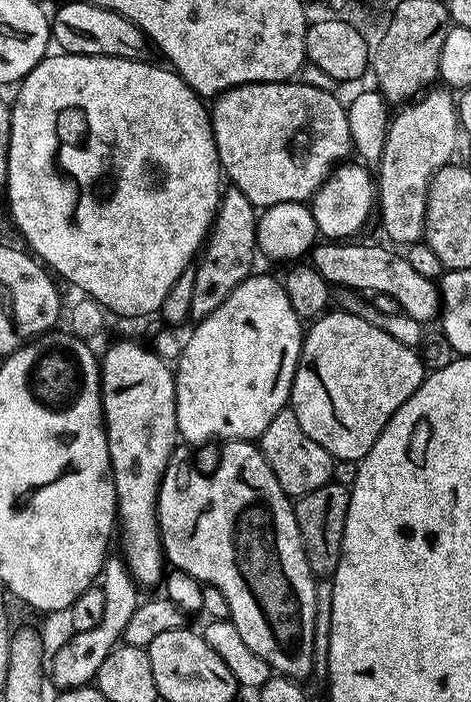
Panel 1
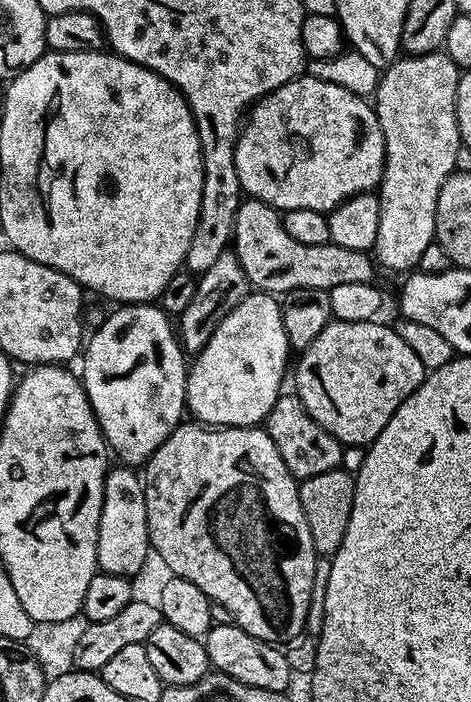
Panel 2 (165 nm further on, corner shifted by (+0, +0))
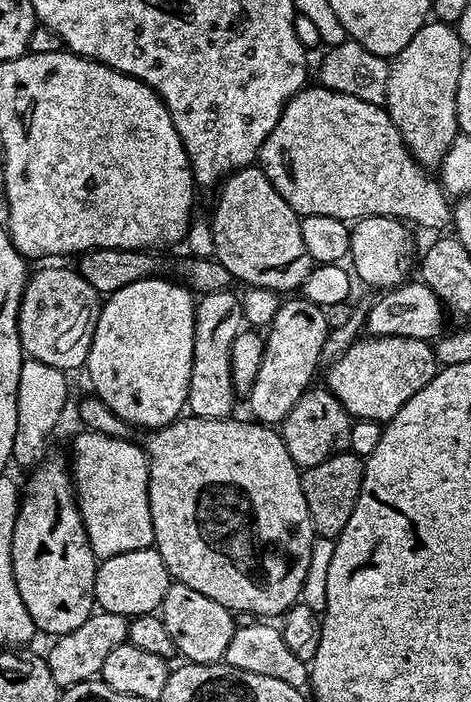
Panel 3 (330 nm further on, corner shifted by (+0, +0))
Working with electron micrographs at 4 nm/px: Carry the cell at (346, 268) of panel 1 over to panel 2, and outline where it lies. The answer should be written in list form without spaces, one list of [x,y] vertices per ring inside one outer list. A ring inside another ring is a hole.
[[[251,198],[241,199],[238,206],[231,247],[246,274],[249,285],[253,289],[269,294],[283,294],[292,290],[302,290],[303,287],[330,289],[334,286],[347,286],[349,282],[371,284],[374,280],[372,275],[378,272],[377,265],[368,252],[346,250],[346,246],[338,246],[331,242],[322,246],[306,246],[302,242],[297,242],[295,238],[290,238],[290,234],[286,234],[284,229],[281,213],[269,204]]]

